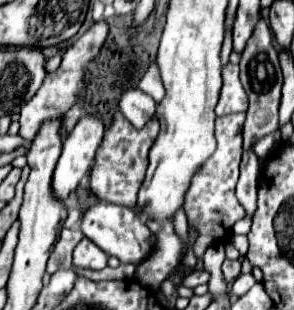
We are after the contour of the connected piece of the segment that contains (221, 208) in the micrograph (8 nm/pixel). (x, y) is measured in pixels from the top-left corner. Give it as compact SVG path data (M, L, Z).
M228 114L216 118L216 140L218 148L210 156L210 160L200 168L200 172L194 176L192 186L186 194L184 202L184 212L188 218L188 224L196 228L198 238L194 242L194 254L200 260L204 252L210 246L216 246L224 240L230 238L232 226L246 216L242 204L236 200L236 182L238 182L238 166L242 160L242 124L244 124L244 114Z

